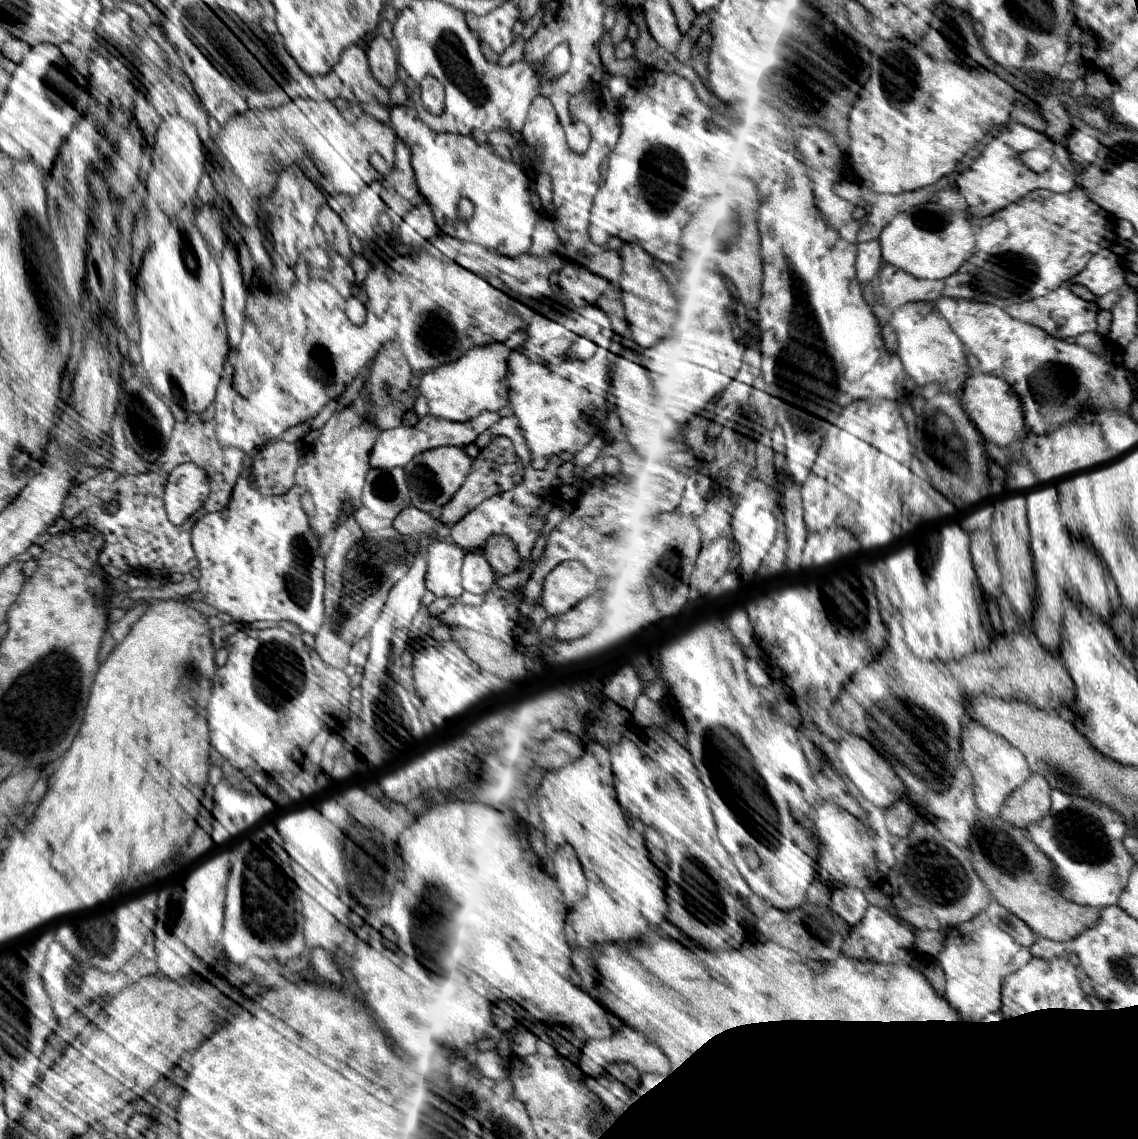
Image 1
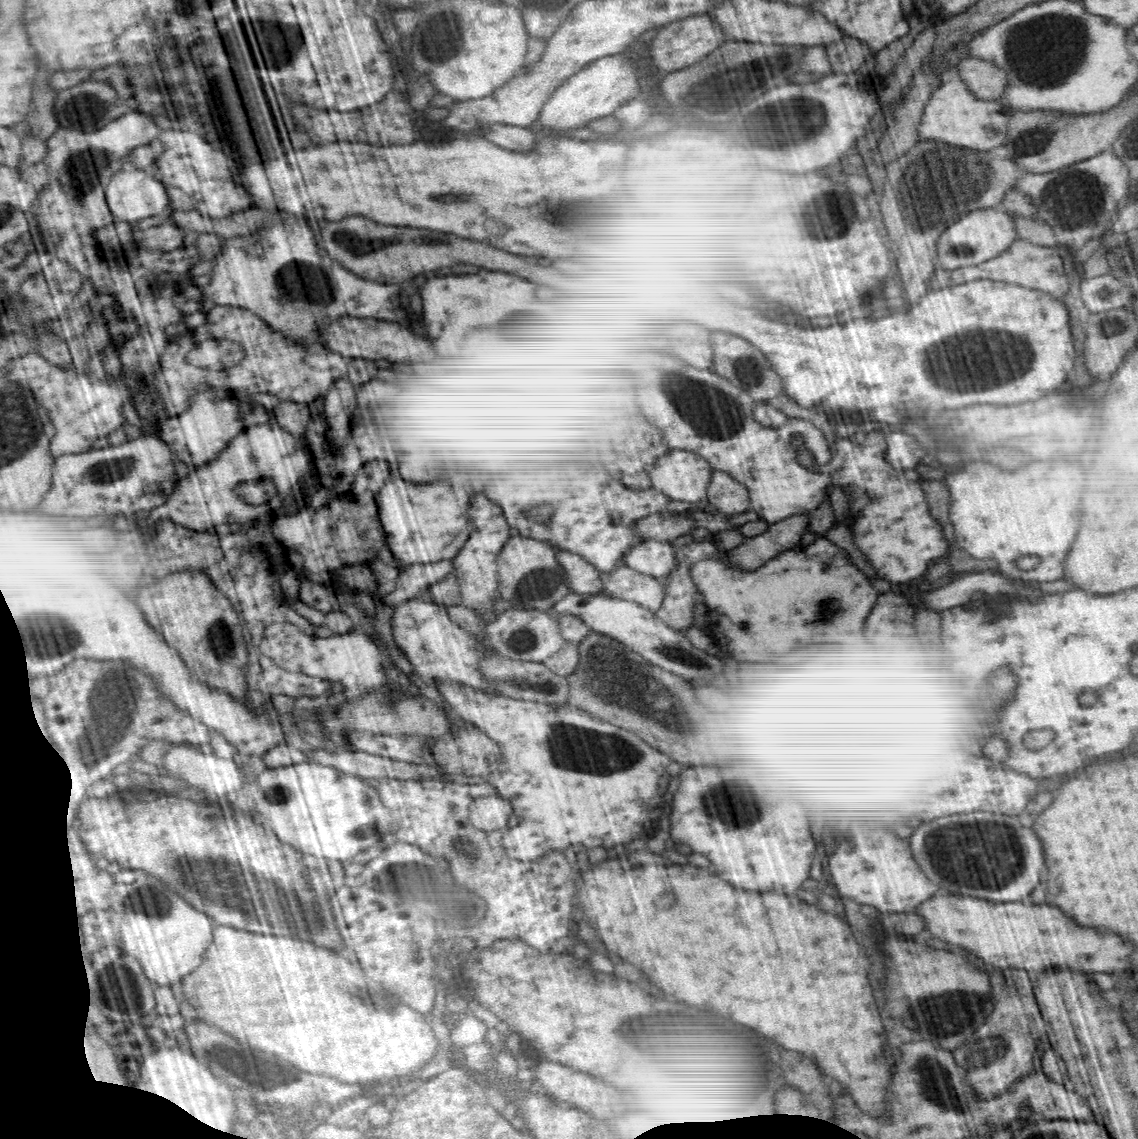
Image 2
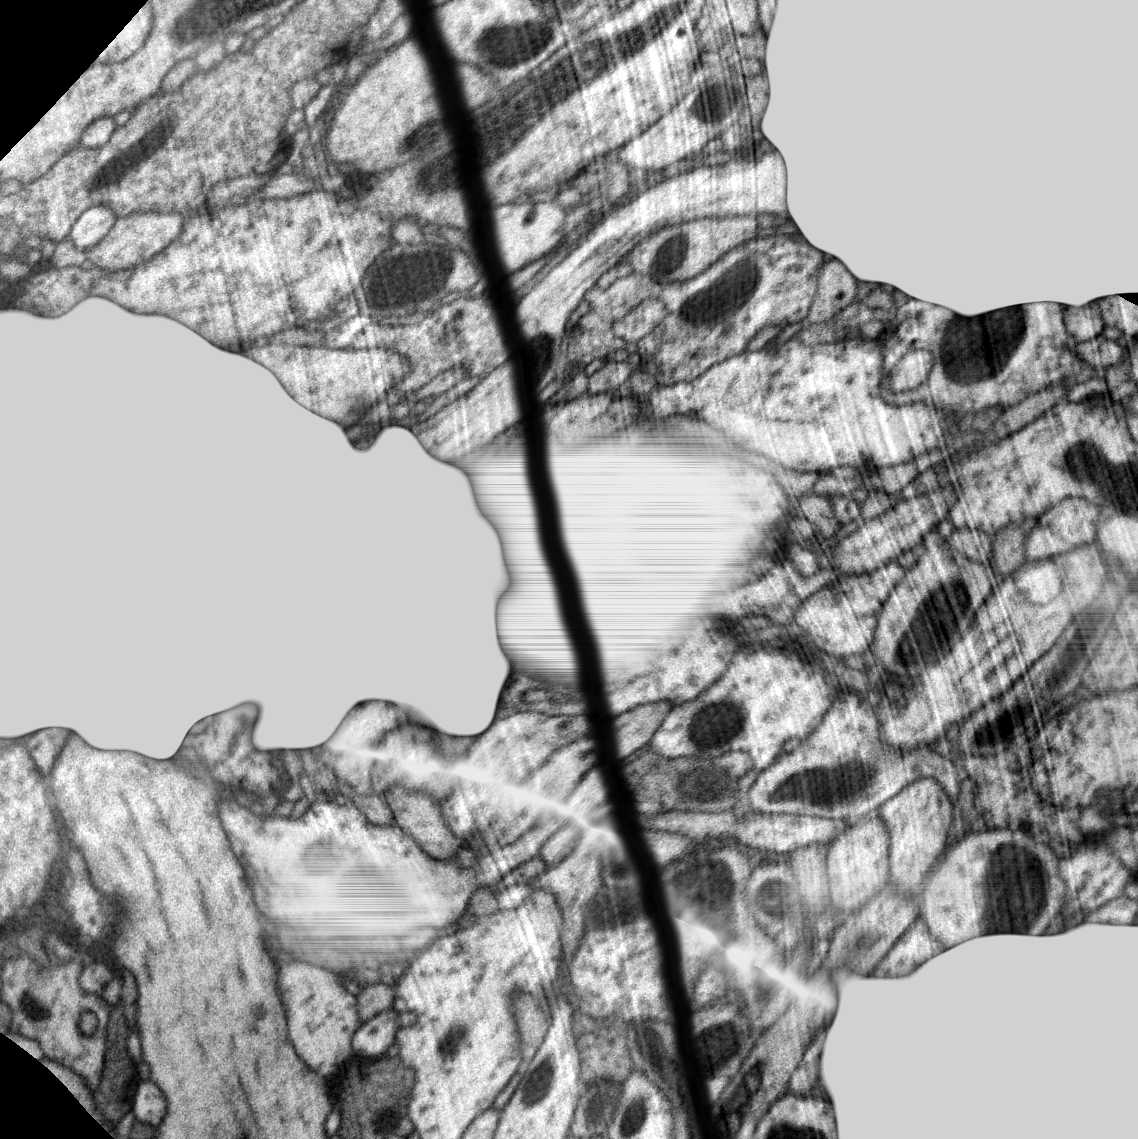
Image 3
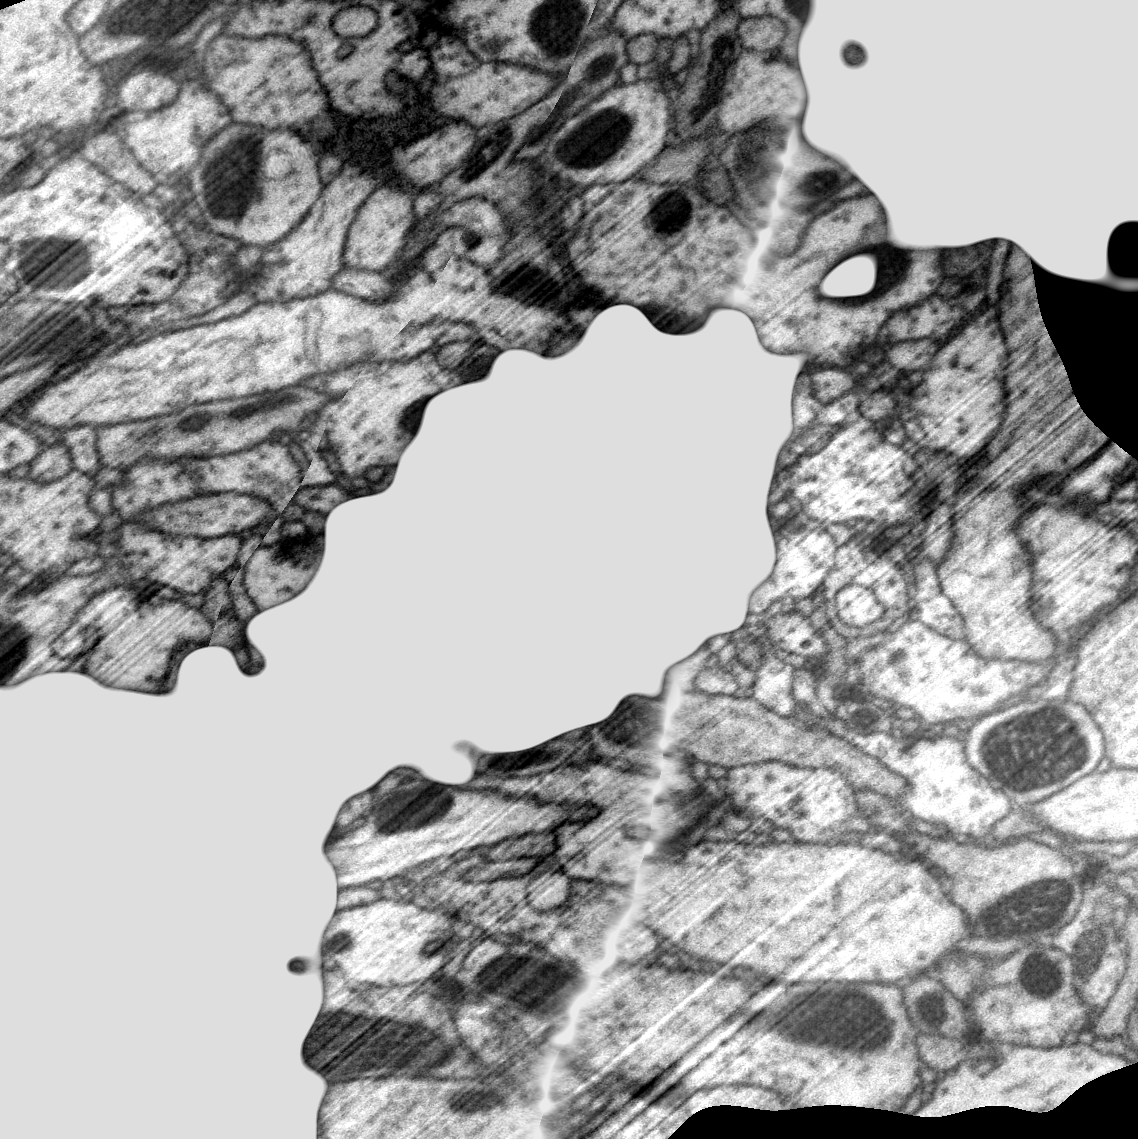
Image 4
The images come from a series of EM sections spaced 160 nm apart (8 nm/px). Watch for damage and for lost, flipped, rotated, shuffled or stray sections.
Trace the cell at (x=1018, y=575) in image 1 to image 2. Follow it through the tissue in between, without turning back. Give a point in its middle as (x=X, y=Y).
(x=748, y=17)

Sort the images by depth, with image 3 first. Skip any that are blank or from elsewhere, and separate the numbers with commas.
3, 4, 2, 1

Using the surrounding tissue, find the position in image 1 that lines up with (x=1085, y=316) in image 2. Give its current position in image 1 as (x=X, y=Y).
(x=831, y=905)

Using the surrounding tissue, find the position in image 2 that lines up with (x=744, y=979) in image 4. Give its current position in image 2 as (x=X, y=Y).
(x=634, y=984)

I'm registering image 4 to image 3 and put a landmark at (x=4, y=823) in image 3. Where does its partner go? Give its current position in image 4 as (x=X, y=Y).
(x=1123, y=655)

